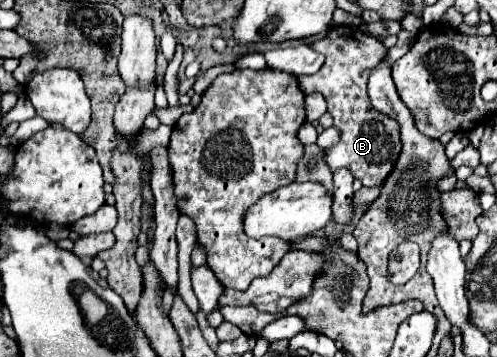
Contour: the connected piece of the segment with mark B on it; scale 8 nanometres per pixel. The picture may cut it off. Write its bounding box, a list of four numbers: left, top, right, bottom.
[297,26,401,186]

